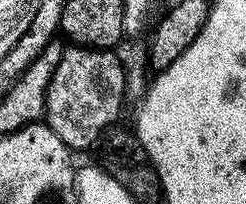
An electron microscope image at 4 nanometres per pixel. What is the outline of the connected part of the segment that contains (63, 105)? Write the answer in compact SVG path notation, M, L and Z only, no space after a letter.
M73 44L65 49L59 64L55 68L55 76L51 76L51 84L47 84L47 100L45 101L45 125L63 140L70 151L89 150L102 141L103 135L114 125L113 122L121 114L121 105L127 99L127 66L113 55L109 48L98 48L88 44Z

